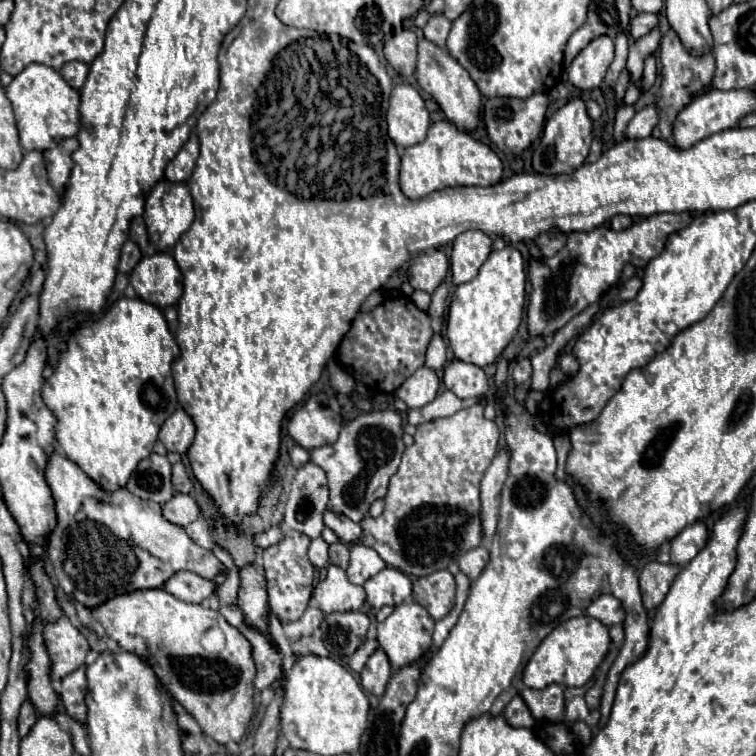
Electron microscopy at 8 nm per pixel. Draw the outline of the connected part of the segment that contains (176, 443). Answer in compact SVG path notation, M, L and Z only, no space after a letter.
M179 408L173 416L169 416L159 432L159 440L165 444L169 452L185 454L195 438L195 424L191 416Z

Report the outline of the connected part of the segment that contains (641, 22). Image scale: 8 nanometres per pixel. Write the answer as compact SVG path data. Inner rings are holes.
M639 14L631 20L631 36L641 38L641 36L649 34L657 24L659 24L657 14Z

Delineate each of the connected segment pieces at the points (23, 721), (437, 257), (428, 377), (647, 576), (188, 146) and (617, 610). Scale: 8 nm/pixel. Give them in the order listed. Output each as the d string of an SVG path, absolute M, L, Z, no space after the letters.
M25 700L25 704L19 710L19 736L25 738L29 734L29 730L33 728L35 722L37 722L35 708L33 708L33 704L29 700Z
M441 250L419 254L409 268L409 284L415 290L431 294L445 280L447 270L449 270L449 260Z
M423 366L419 370L415 370L403 384L399 390L395 390L395 396L399 400L403 400L409 408L421 408L425 404L429 404L431 400L435 400L439 390L439 378L437 374Z
M647 562L639 574L639 584L641 584L641 596L643 596L643 606L647 610L657 608L665 594L669 592L671 582L679 574L679 566L675 564L661 564L661 562Z
M193 132L189 136L189 140L185 142L185 146L177 152L175 160L171 160L167 164L165 178L169 182L185 182L185 180L189 180L197 156L199 156L199 140L197 140L197 134Z
M609 594L595 598L591 602L591 606L587 608L587 614L591 618L597 618L607 628L623 622L623 608L621 608L621 604L619 604L619 600L615 600L615 596L609 596Z

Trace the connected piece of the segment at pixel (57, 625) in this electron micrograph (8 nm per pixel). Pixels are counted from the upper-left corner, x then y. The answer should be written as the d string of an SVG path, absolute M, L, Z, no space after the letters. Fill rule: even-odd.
M67 618L45 626L45 644L51 654L51 678L63 680L73 670L85 666L89 644L85 636L71 626Z

